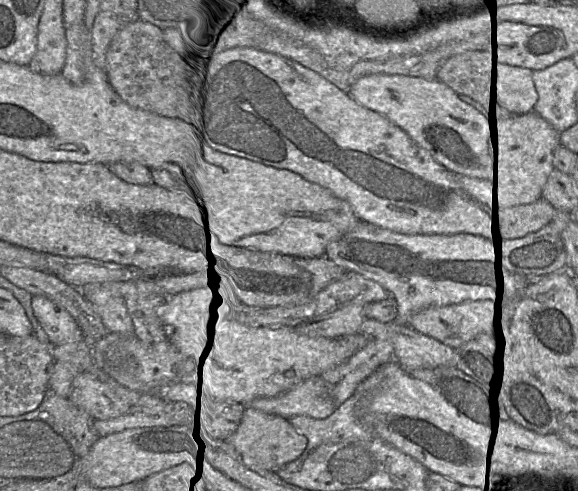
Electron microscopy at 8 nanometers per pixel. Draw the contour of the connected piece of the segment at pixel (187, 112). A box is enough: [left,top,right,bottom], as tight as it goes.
[106,20,209,122]

